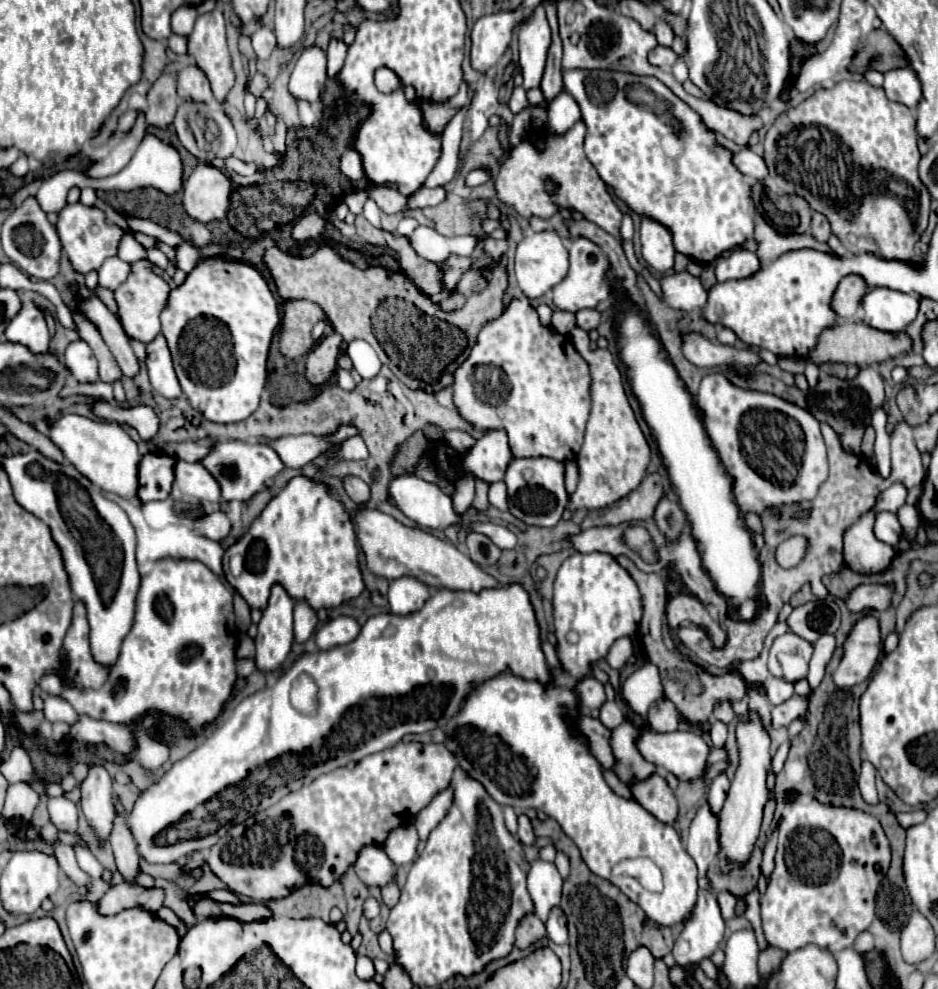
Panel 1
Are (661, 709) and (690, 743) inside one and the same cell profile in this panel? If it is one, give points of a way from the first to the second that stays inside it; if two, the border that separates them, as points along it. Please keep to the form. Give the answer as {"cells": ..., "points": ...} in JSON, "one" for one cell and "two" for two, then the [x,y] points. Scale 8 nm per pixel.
{"cells":"two","points":[[651,729],[655,730],[657,733],[672,733],[681,727]]}

